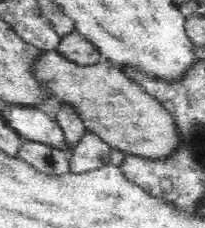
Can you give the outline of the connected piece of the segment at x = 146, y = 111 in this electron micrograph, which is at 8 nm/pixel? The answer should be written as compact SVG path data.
M49 50L44 52L39 62L36 62L35 71L40 81L44 81L48 89L52 90L53 99L77 108L86 130L96 133L113 149L128 155L158 160L158 158L172 156L180 148L180 131L175 118L160 102L156 101L154 96L147 94L142 85L124 74L122 68L115 67L103 59L90 66L78 66L62 58L55 50Z

